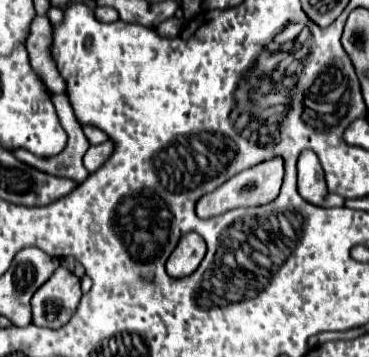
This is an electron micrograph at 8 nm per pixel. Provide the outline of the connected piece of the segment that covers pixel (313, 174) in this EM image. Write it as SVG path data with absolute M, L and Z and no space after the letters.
M303 151L297 161L297 189L299 195L319 207L341 207L343 197L327 191L321 163L313 151Z

